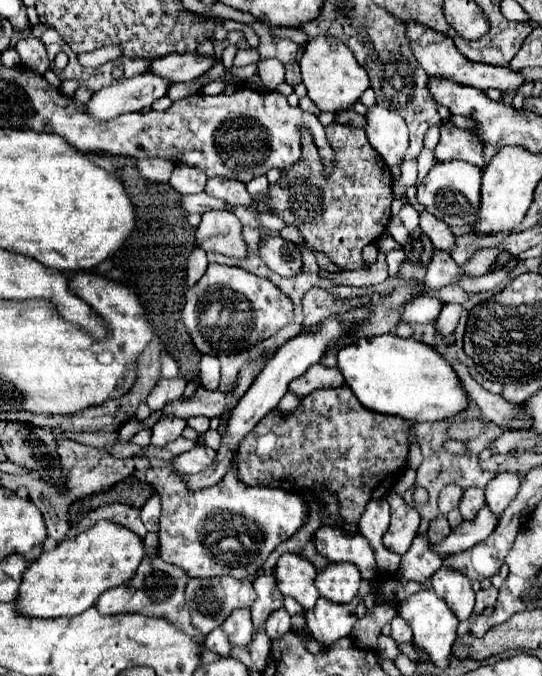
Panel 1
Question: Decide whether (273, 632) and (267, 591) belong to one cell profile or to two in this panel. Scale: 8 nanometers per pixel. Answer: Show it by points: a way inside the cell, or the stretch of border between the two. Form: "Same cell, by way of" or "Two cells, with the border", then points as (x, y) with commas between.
Two cells, with the border (264, 626), (267, 616), (270, 613), (272, 613), (272, 611), (280, 609), (280, 607), (283, 606)

